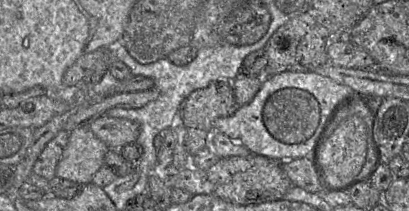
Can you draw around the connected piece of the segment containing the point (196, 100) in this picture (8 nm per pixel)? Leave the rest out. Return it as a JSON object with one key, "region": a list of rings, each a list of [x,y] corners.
{"region":[[[215,81],[193,91],[179,106],[178,124],[186,129],[213,132],[217,119],[234,114],[236,103],[232,82]]]}

